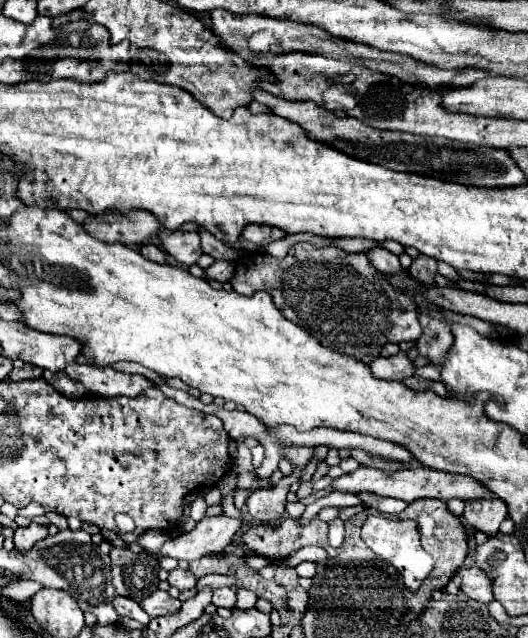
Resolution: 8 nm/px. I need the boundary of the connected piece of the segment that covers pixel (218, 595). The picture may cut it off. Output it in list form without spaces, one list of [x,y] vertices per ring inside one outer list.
[[[231,586],[213,590],[213,600],[215,606],[223,606],[223,608],[235,608],[235,590]]]

